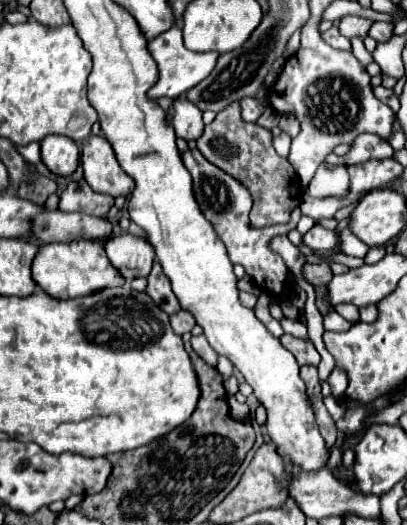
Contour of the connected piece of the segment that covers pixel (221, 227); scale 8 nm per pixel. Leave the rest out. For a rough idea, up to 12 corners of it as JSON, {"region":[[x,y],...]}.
{"region":[[200,150],[182,162],[202,214],[216,226],[232,264],[286,298],[288,268],[270,238],[300,220],[254,228],[248,190]]}

